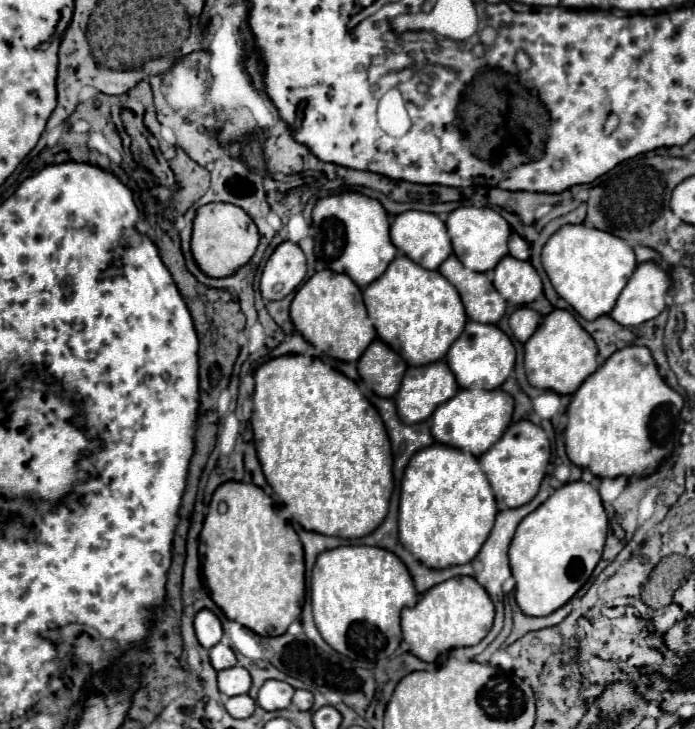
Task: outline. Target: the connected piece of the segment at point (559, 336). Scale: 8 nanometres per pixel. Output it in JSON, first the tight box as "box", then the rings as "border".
{"box":[524,308,598,394],"border":[[[554,308],[542,318],[538,330],[524,344],[524,352],[528,382],[542,390],[554,390],[556,394],[572,394],[598,368],[598,348],[594,346],[594,338],[590,338],[578,320],[562,308]]]}

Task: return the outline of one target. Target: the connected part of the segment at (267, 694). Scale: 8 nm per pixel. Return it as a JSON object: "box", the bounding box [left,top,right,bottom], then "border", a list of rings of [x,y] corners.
{"box":[258,680,294,710],"border":[[[266,680],[258,692],[258,704],[264,710],[284,710],[292,706],[294,688],[288,682]]]}

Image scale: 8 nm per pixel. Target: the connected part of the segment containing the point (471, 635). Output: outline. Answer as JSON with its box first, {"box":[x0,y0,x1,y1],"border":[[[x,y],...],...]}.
{"box":[402,576,494,662],"border":[[[456,576],[432,586],[416,606],[402,610],[402,634],[410,650],[426,662],[434,662],[440,654],[458,648],[474,646],[488,632],[494,622],[494,604],[484,586],[470,576]]]}

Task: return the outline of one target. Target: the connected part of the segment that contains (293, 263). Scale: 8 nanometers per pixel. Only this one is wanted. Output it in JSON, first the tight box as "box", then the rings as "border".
{"box":[260,242,306,300],"border":[[[282,242],[268,258],[262,278],[260,292],[266,300],[280,300],[288,296],[306,278],[306,256],[294,242]]]}

